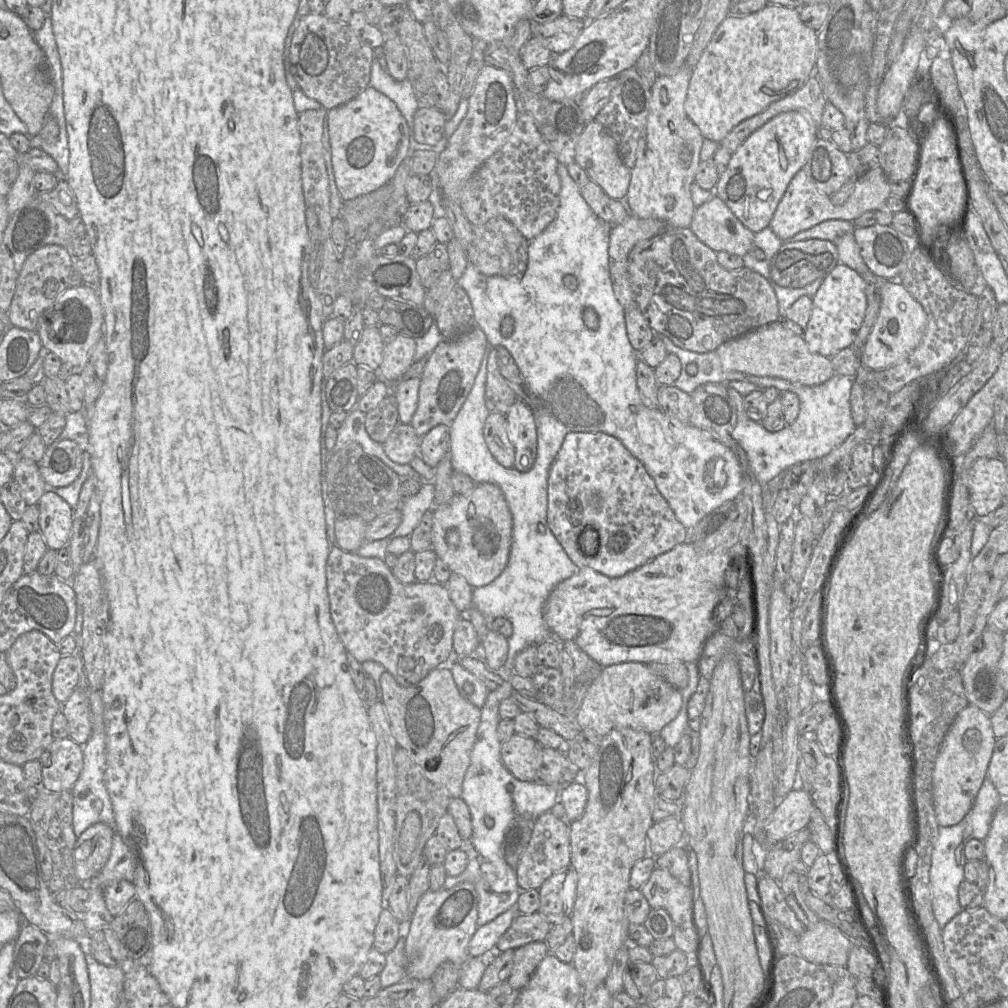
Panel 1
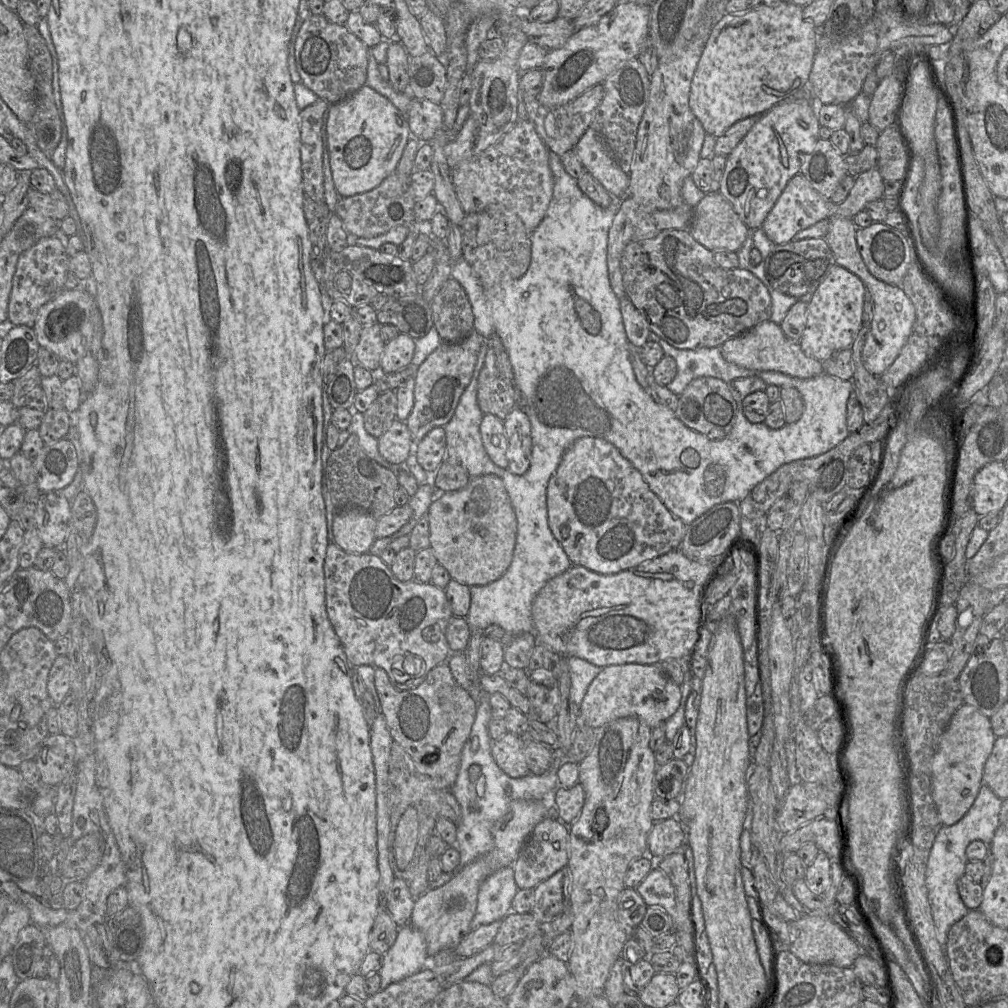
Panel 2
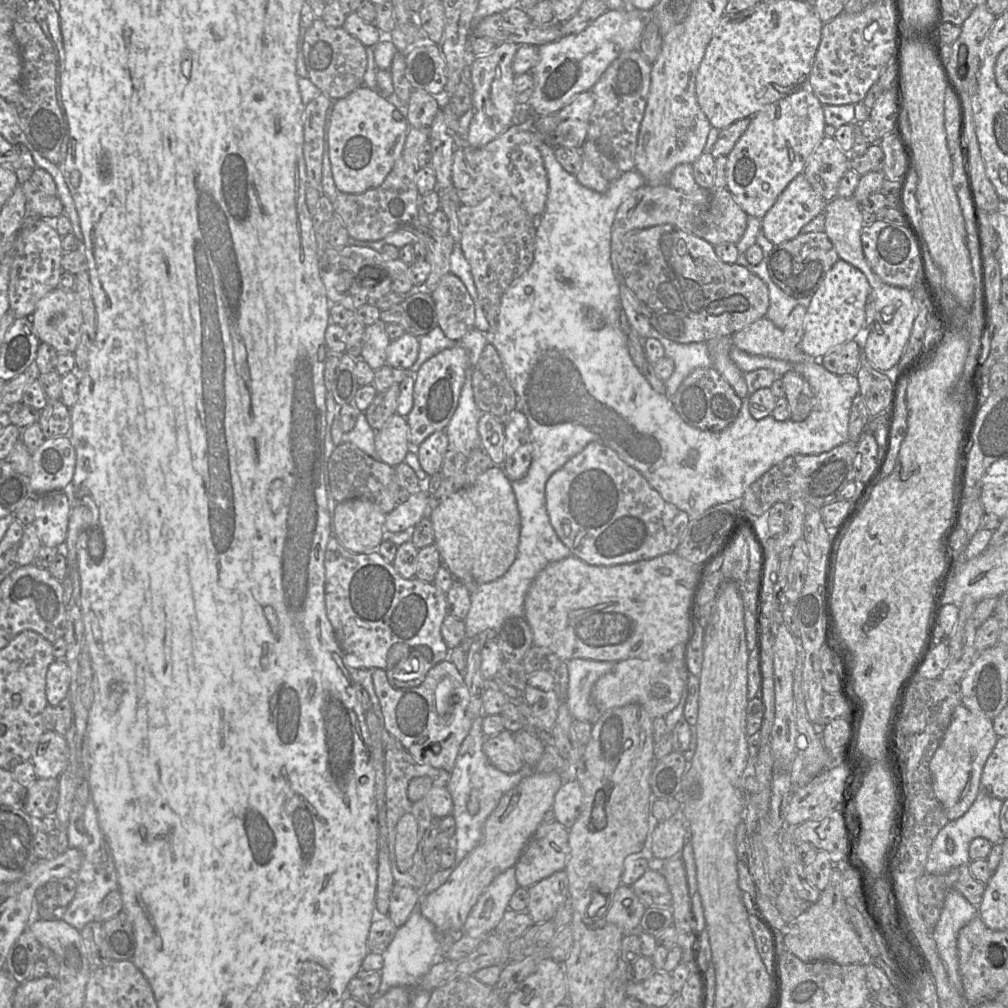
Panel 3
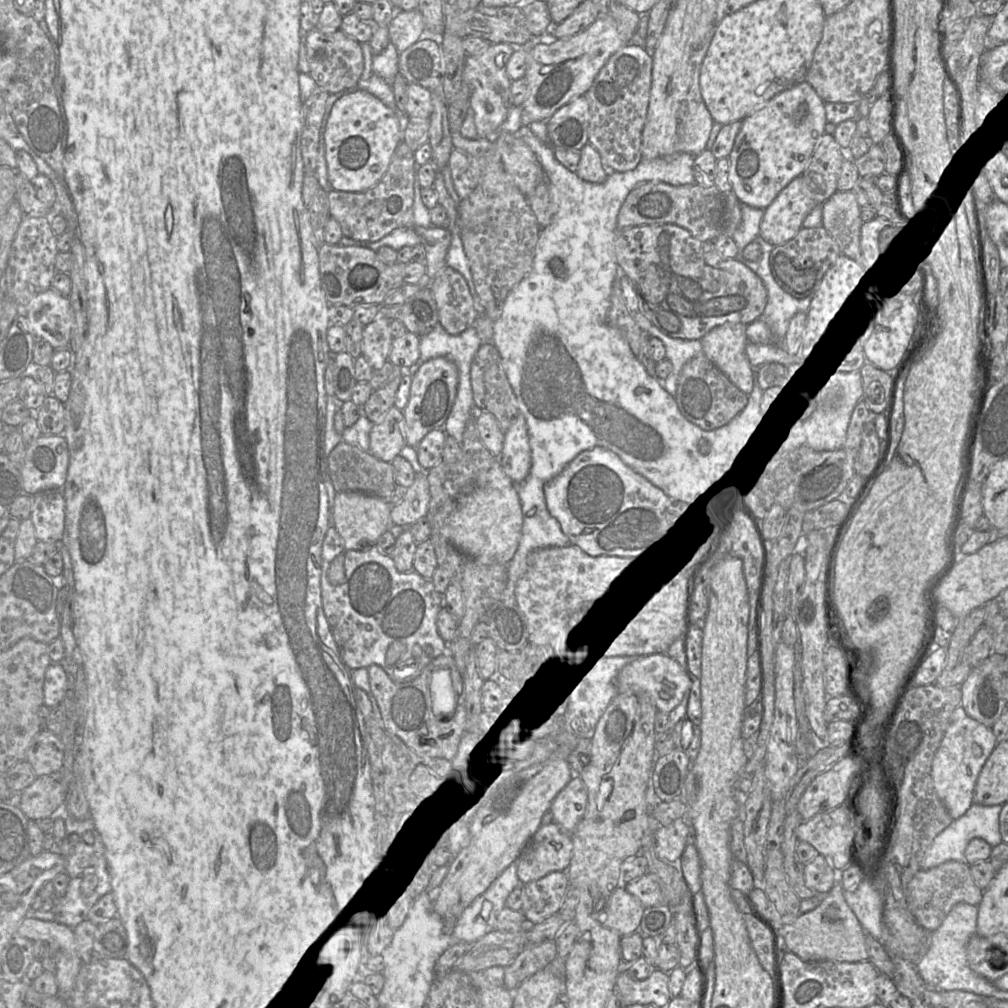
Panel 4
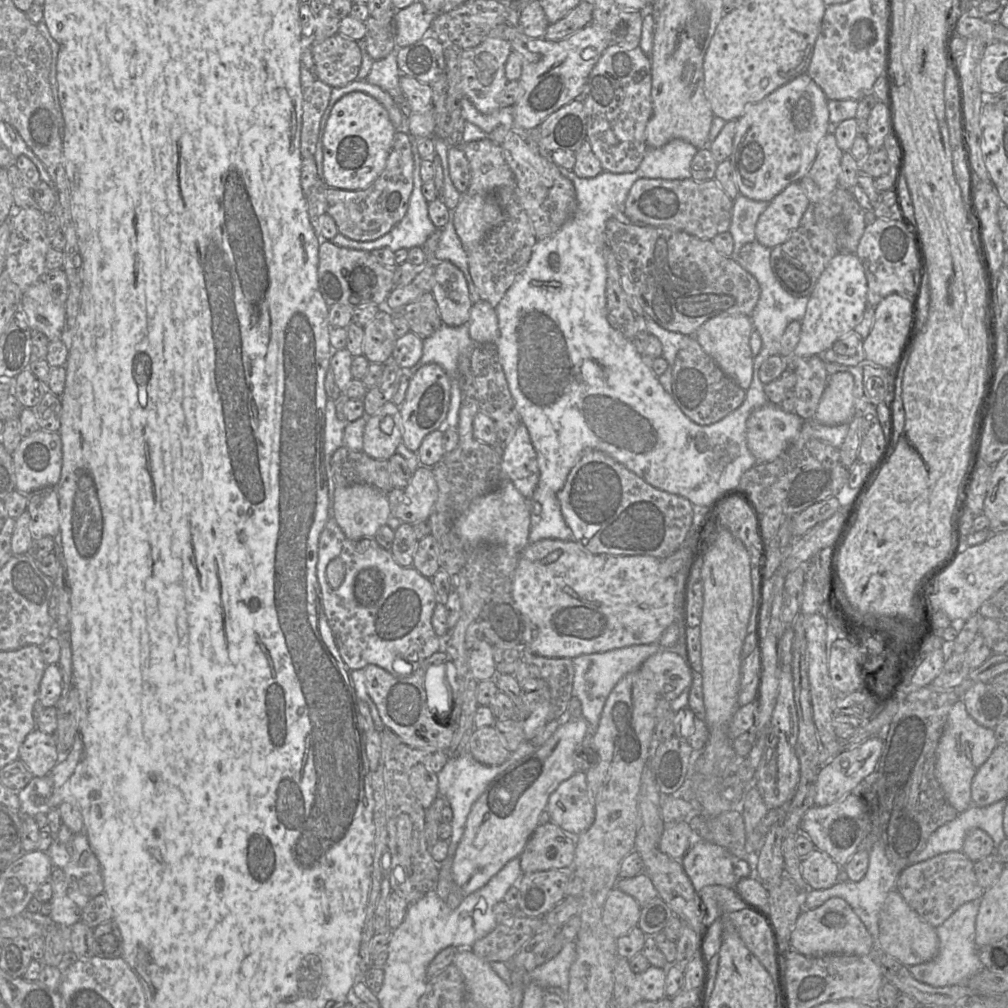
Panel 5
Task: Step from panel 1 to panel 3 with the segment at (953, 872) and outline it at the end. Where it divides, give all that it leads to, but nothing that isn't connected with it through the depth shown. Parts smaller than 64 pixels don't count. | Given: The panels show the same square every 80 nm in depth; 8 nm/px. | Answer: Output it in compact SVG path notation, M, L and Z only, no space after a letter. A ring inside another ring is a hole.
M980 792L963 816L956 820L949 820L932 842L925 864L926 873L944 874L954 867L967 865L970 861L969 845L976 837L987 839L992 846L1001 843L1004 839L1000 827L1000 812L1003 801ZM951 890L945 897L939 921L933 929L933 937L948 979L961 995L963 985L959 971L957 938L960 930L976 916L979 916L978 907L968 902L958 891Z

